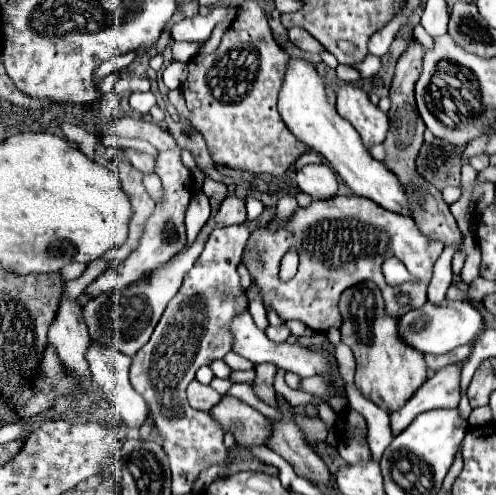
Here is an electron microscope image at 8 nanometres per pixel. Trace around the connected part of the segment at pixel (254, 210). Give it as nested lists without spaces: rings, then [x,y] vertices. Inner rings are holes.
[[[246,198],[246,204],[248,204],[248,222],[256,222],[256,218],[264,212],[262,202],[256,198]]]

